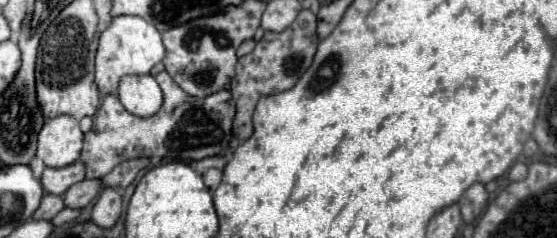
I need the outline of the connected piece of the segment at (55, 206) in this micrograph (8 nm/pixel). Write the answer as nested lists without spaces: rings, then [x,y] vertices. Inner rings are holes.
[[[44,194],[42,202],[38,206],[38,210],[34,212],[34,218],[44,218],[44,220],[52,220],[60,210],[64,210],[64,198],[62,196],[54,196],[54,194]]]

